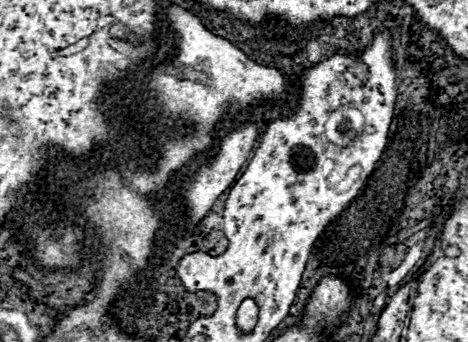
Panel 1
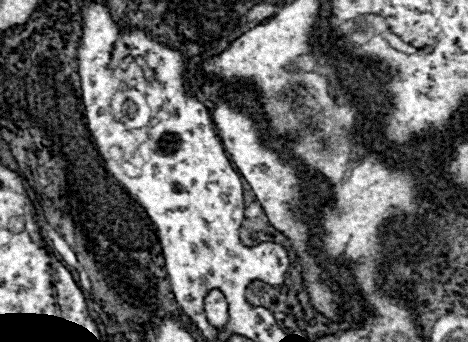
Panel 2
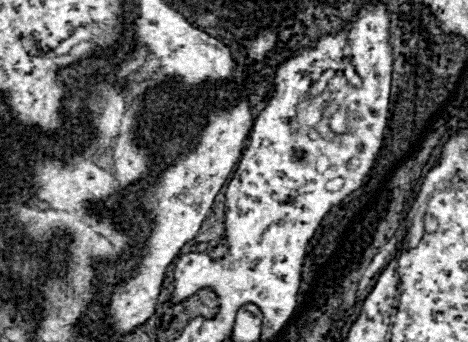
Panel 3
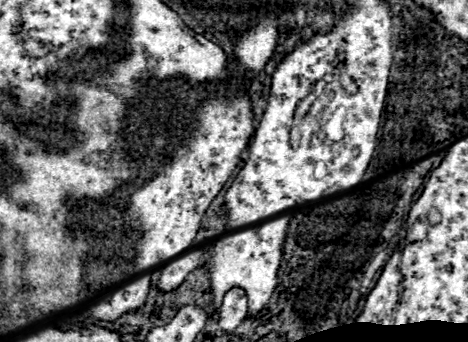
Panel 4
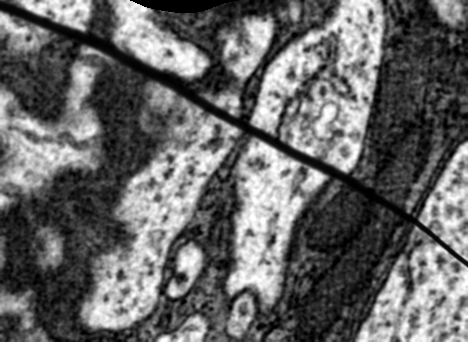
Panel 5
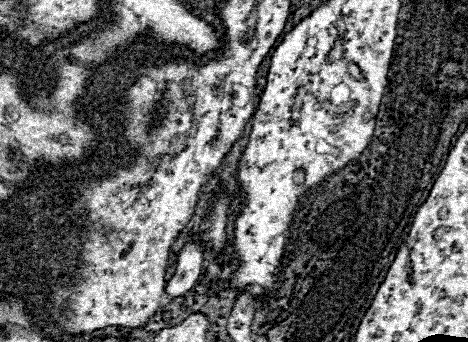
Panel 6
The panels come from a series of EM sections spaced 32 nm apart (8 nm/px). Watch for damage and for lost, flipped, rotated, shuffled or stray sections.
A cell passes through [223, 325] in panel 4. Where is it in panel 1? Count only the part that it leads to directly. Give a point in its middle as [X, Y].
[247, 315]

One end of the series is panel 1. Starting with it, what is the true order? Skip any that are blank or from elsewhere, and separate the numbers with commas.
1, 2, 3, 4, 5, 6

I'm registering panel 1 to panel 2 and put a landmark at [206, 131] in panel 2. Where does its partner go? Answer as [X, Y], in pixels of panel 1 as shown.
[267, 144]

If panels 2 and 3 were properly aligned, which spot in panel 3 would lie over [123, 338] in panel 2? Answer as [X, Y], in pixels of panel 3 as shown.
[323, 339]

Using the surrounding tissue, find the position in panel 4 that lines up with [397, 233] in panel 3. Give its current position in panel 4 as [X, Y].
[402, 229]

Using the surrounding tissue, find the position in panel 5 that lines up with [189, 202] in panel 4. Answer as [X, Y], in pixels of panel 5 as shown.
[191, 182]

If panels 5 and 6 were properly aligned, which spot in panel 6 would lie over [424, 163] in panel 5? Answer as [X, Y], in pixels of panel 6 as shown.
[436, 143]

